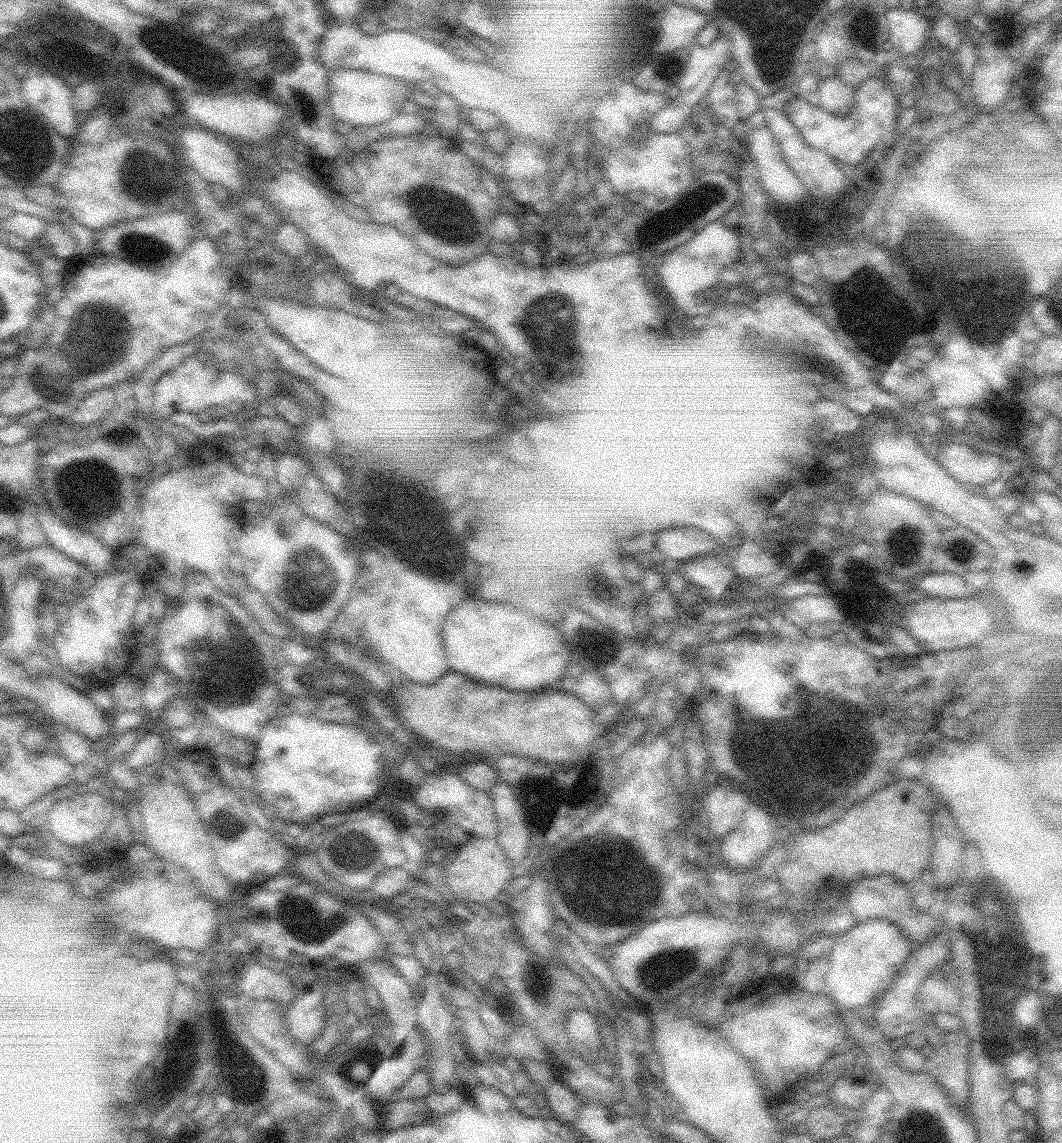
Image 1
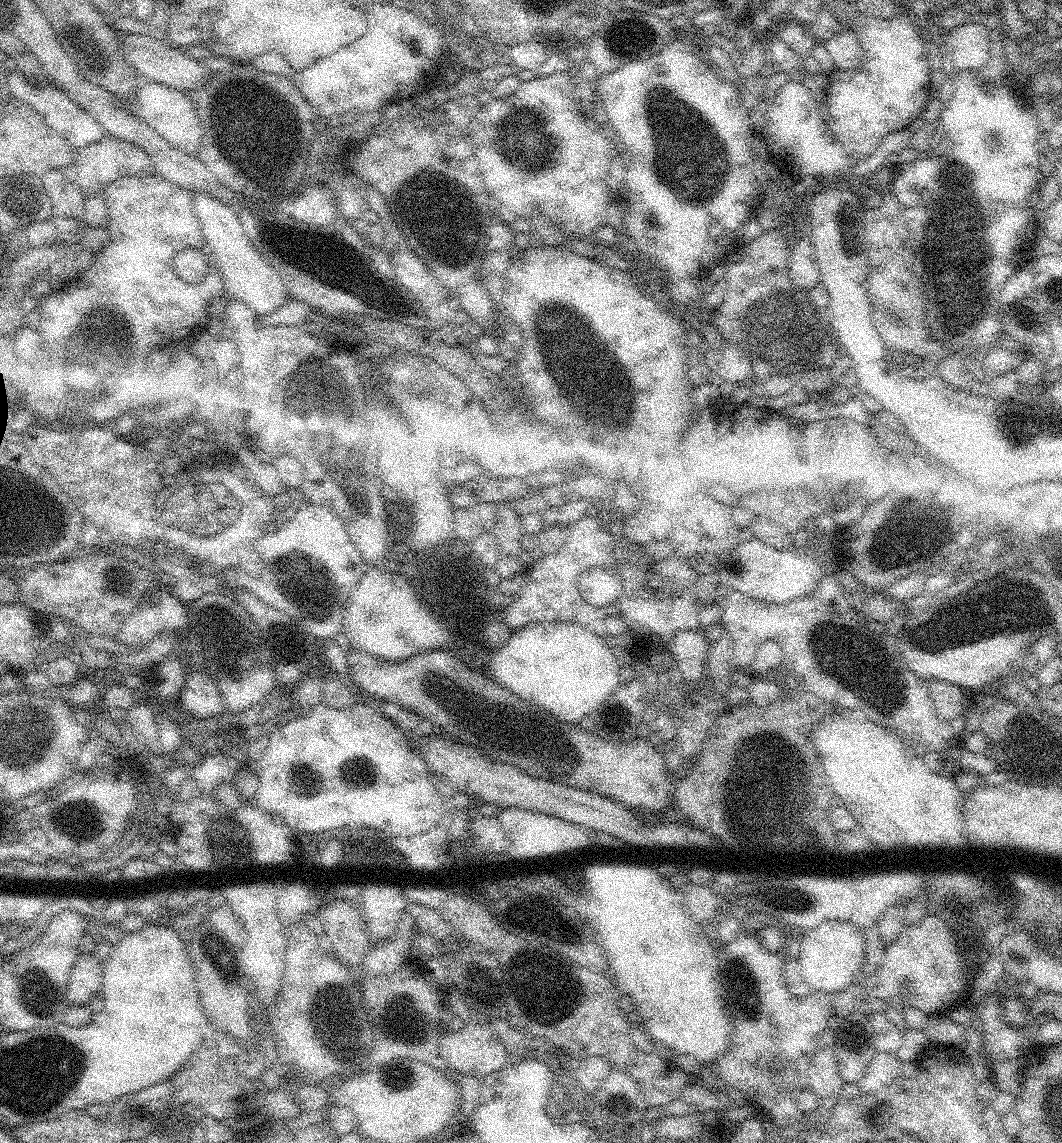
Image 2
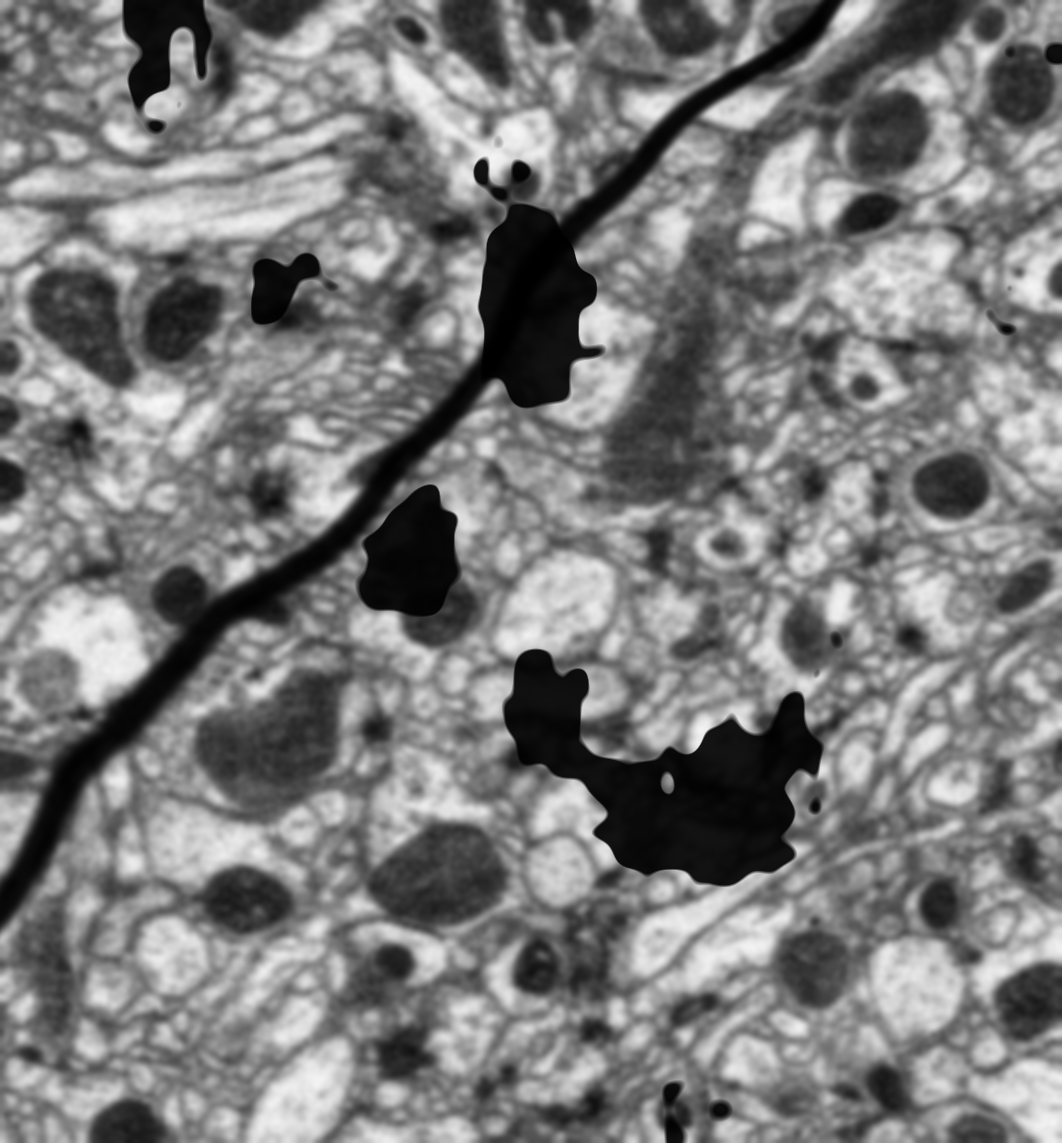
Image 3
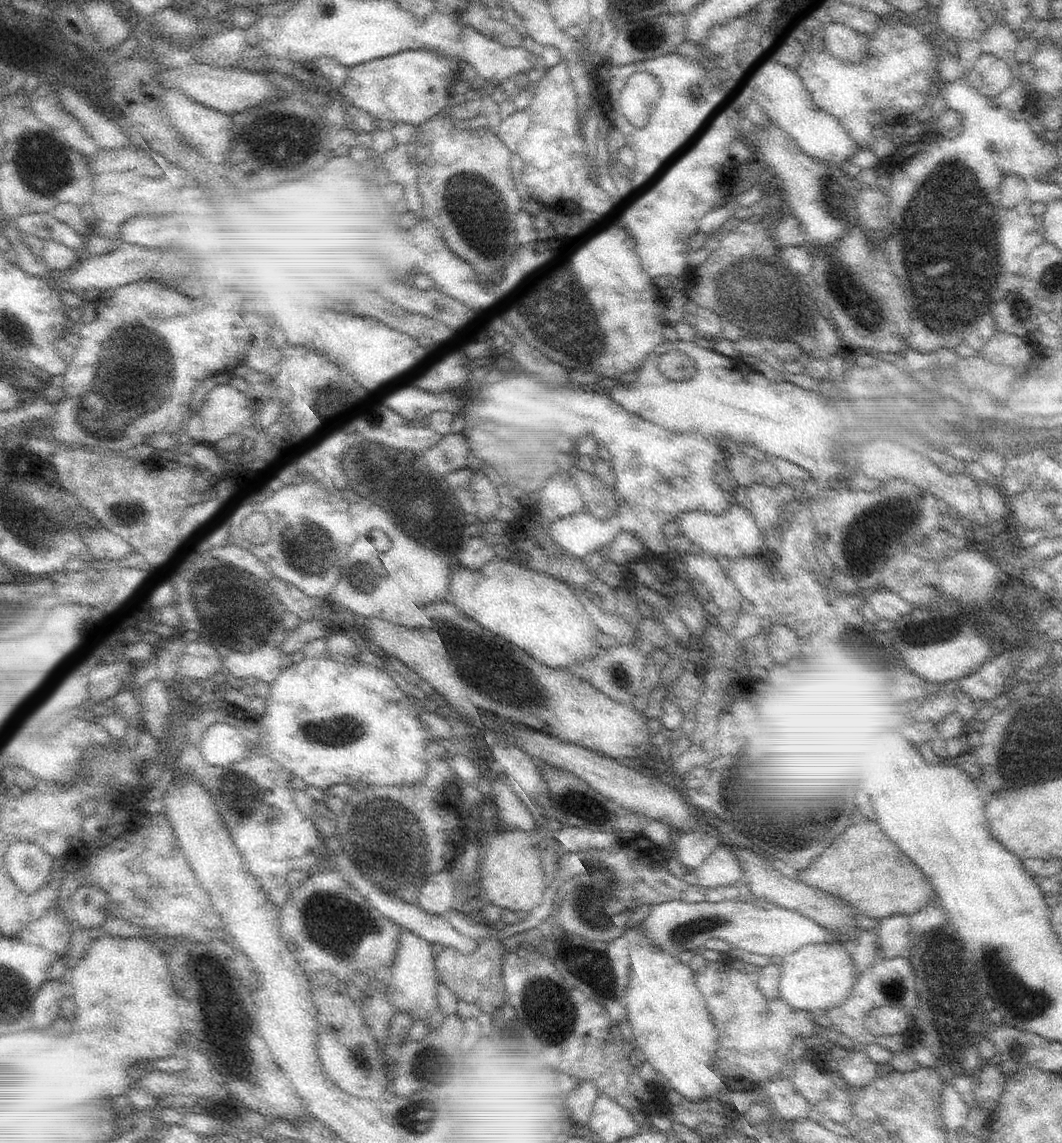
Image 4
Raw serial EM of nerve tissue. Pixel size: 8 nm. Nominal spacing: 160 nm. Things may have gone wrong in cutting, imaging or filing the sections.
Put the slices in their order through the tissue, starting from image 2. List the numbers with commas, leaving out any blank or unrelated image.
2, 4, 1, 3

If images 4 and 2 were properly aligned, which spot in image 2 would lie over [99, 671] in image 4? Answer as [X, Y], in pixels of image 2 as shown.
[107, 720]

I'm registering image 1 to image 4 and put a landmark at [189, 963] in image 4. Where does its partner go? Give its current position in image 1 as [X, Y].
[181, 973]

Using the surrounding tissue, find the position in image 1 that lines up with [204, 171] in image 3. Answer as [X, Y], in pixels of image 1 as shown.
[833, 180]

